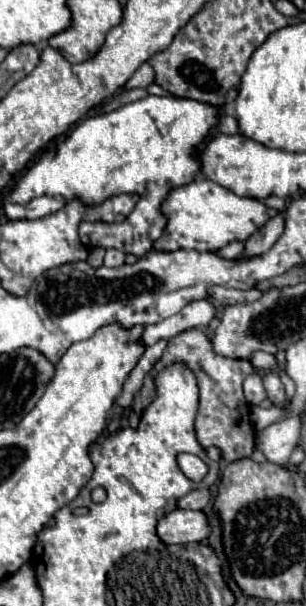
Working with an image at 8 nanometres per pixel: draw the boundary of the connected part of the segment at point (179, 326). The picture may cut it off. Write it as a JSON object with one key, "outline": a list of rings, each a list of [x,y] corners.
{"outline":[[[207,299],[187,303],[183,307],[183,311],[179,311],[177,315],[173,315],[169,319],[163,319],[161,323],[155,323],[153,327],[145,327],[143,335],[141,335],[141,343],[145,347],[151,347],[159,339],[169,339],[169,337],[173,337],[173,335],[177,335],[185,329],[207,327],[215,315],[217,315],[217,309]]]}

